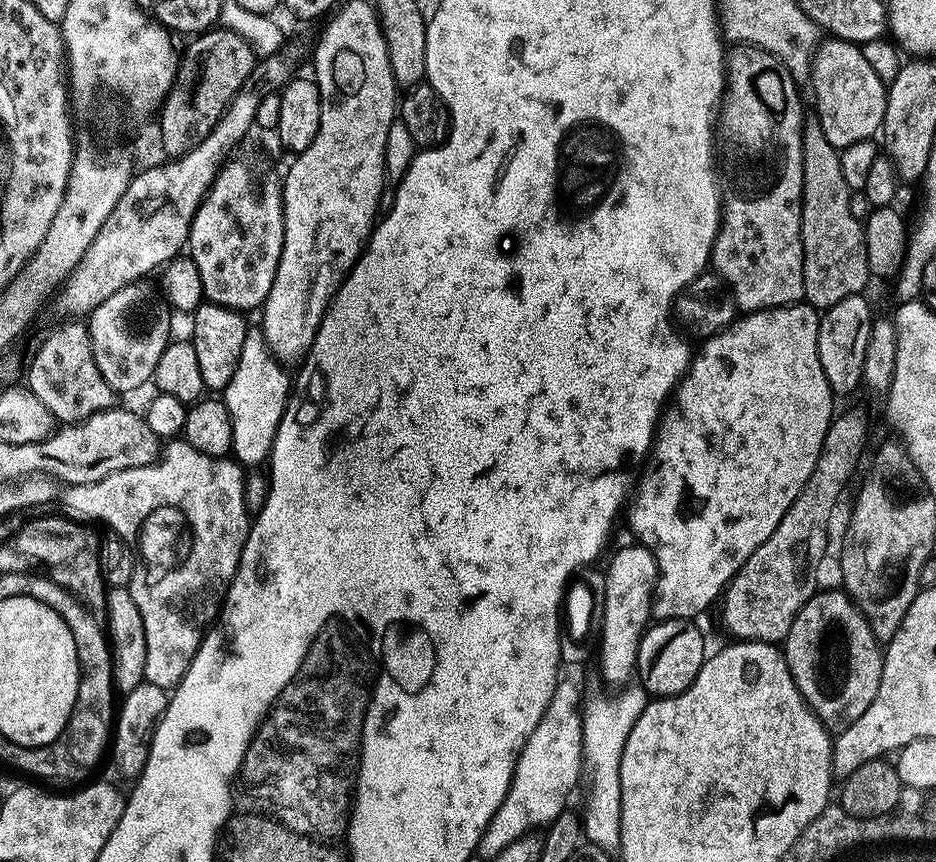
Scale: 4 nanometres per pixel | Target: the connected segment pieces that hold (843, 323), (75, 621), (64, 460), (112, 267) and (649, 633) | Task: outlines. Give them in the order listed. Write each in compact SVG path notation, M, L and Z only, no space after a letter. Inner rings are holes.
M867 295L842 298L834 307L821 315L818 330L818 354L822 362L822 370L837 397L860 388L863 374L863 358L866 357L866 346L870 340L874 314L868 305Z
M52 579L52 586L40 586L40 601L51 608L58 606L56 613L64 619L76 643L76 657L80 663L80 685L68 726L74 726L74 732L88 732L88 764L95 769L100 764L100 759L106 756L106 749L114 732L114 705L118 700L116 685L112 682L113 654L110 640L89 609L58 581ZM84 720L90 724L82 724Z
M119 406L105 408L103 412L90 414L76 424L64 424L59 428L37 443L36 450L42 457L50 458L51 463L71 465L78 471L81 484L100 481L120 469L151 464L160 452L159 437L150 430L147 419Z
M129 182L122 198L99 228L91 246L87 248L61 291L60 296L63 296L64 306L68 311L91 313L126 284L141 281L152 270L157 271L169 260L175 259L185 247L195 212L180 212L180 208L171 199L163 207L163 219L140 218L139 208L142 208L142 200L137 186Z
M662 620L653 623L640 640L640 649L636 659L639 683L643 684L644 691L653 697L676 696L691 686L698 674L698 670L702 670L705 659L704 636L700 633L700 628L696 625L696 622L692 620Z

